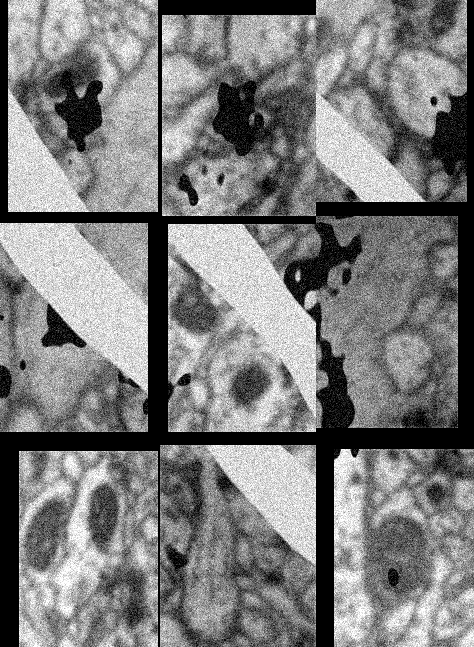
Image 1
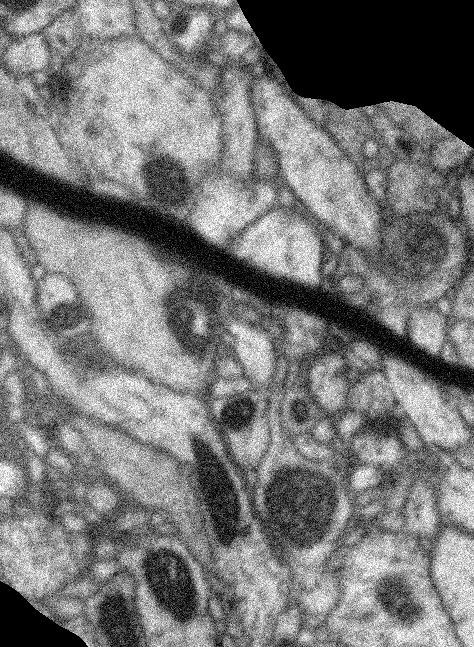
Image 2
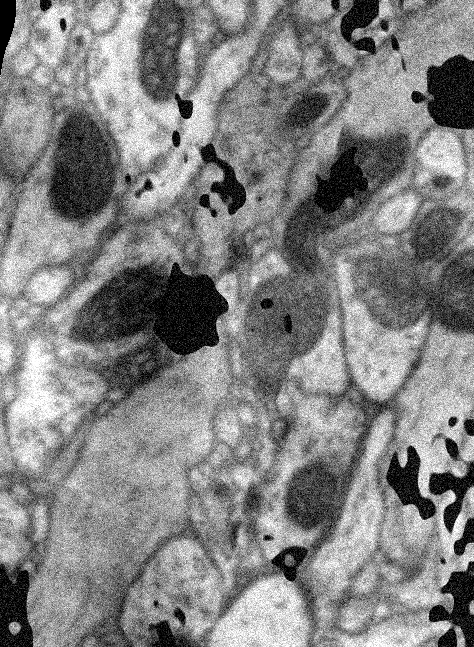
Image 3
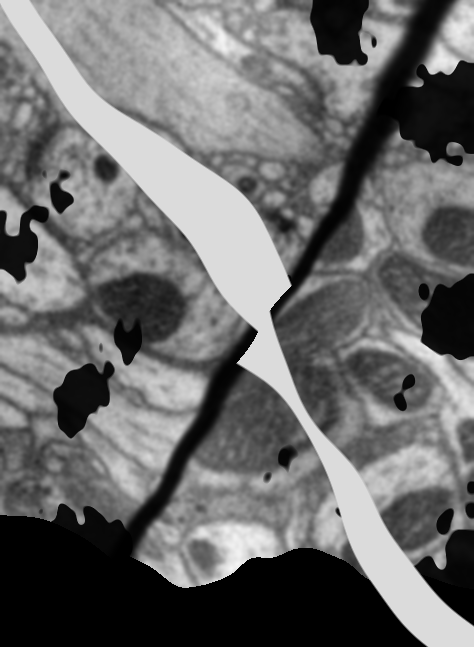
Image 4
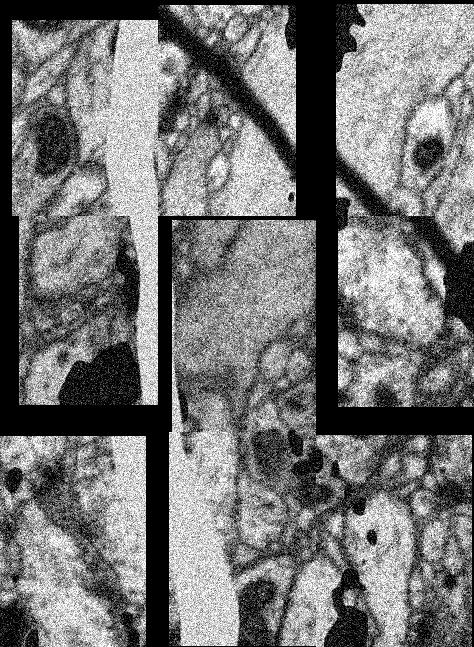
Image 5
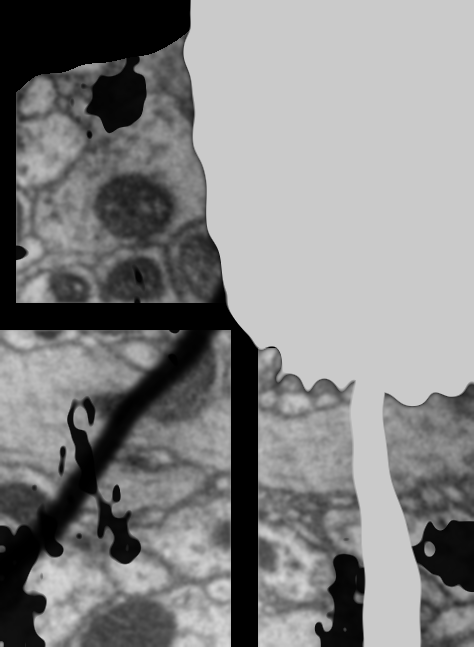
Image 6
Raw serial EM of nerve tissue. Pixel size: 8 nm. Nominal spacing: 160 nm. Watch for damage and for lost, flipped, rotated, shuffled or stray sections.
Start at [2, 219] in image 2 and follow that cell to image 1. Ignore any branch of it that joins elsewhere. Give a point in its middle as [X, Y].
[125, 47]

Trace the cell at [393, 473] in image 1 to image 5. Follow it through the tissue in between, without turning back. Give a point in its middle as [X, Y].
[273, 364]

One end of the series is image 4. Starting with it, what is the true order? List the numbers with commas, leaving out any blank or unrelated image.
4, 3, 6, 5, 1, 2

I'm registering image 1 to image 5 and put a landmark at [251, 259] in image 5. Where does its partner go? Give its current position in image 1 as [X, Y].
[31, 336]

